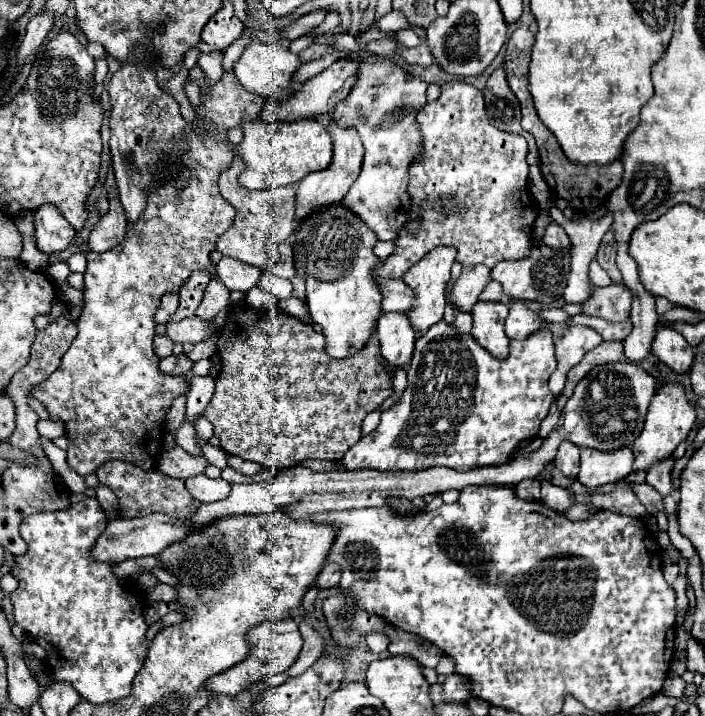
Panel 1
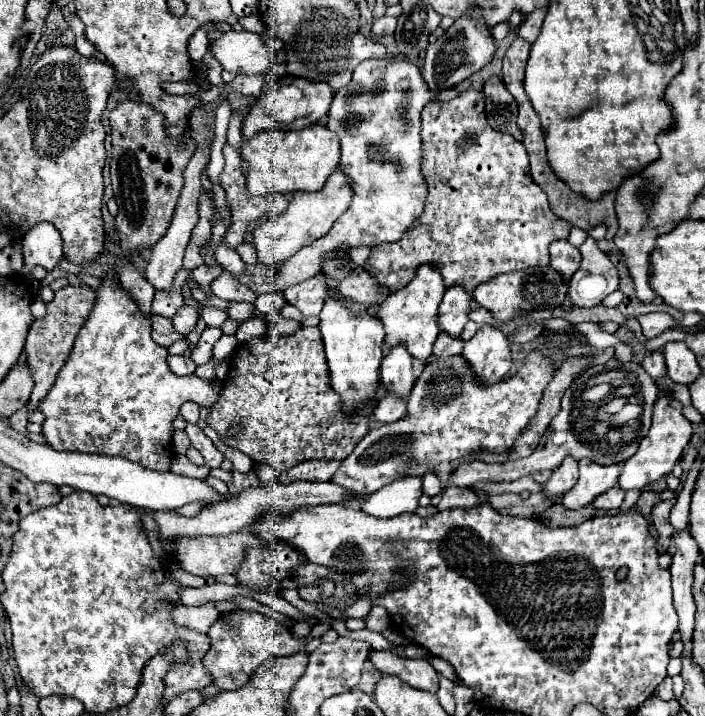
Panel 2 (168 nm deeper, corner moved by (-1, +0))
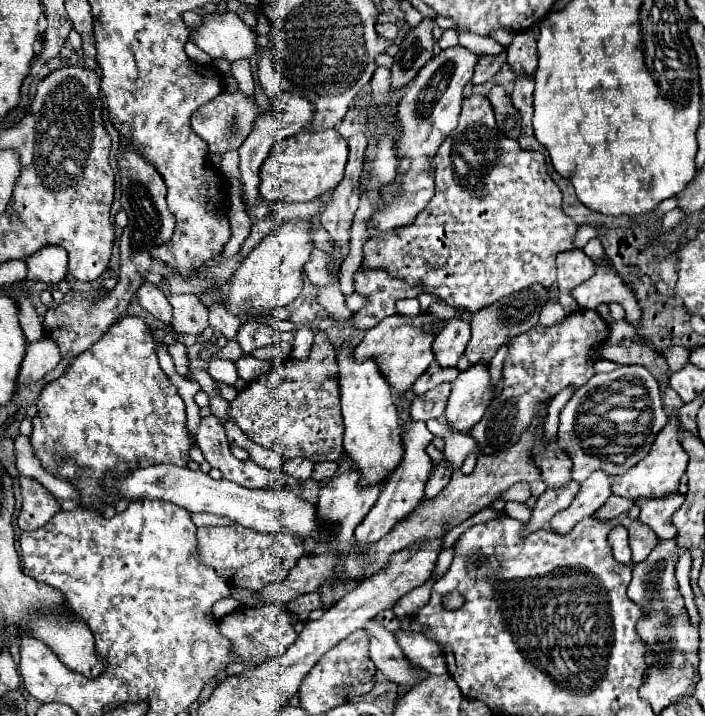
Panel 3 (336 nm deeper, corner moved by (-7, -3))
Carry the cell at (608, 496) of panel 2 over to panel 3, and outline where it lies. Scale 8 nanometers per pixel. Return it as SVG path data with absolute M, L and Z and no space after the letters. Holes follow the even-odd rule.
M680 494L668 496L664 500L638 500L640 512L646 514L646 524L656 532L658 538L672 538L674 526L670 526L670 518L678 506L682 506L684 498Z

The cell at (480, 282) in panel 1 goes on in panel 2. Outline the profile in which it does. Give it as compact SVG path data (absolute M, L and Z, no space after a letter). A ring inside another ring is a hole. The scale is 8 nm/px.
M452 285L446 289L444 301L438 309L438 325L440 331L458 337L468 323L468 311L474 307L474 301L468 291L464 291L460 285Z

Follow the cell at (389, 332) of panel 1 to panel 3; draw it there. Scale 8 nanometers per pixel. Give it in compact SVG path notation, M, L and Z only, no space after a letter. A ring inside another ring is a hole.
M414 420L404 422L404 450L406 450L404 460L392 472L392 476L386 482L386 486L382 488L380 498L374 504L374 508L368 512L368 516L356 528L356 532L354 532L354 546L356 548L368 548L370 544L384 538L394 528L394 524L398 524L402 518L406 518L422 502L424 486L426 486L426 480L432 472L432 462L430 462L430 456L424 452L424 448L432 438L434 436L428 432L424 422L414 422Z

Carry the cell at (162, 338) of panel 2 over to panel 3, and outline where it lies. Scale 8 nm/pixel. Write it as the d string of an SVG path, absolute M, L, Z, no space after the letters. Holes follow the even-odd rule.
M144 282L138 292L136 292L136 298L140 302L140 306L144 310L148 310L152 316L156 316L158 320L170 324L170 318L172 318L172 306L168 304L168 298L164 296L162 290L158 290L154 284L150 282Z

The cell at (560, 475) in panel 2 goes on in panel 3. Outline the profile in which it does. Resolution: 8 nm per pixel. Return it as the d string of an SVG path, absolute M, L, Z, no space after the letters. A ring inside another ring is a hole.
M570 482L566 488L556 488L556 490L546 490L538 500L536 500L536 506L532 508L532 516L530 520L524 524L524 530L522 530L522 536L526 534L532 534L534 530L542 530L548 526L550 518L568 508L572 498L576 496L578 492L578 482Z

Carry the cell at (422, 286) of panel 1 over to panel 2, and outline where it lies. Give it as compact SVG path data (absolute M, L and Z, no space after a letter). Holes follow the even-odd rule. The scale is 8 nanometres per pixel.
M424 265L416 271L414 279L388 295L388 299L380 305L376 317L380 317L382 325L384 325L384 331L386 331L386 337L384 337L384 343L388 347L404 341L408 345L408 351L410 355L414 355L416 359L422 359L422 361L428 361L430 353L432 353L432 347L434 347L434 341L440 333L438 325L436 325L436 315L438 315L438 307L440 307L440 299L444 297L444 279L440 275L440 271L436 271L436 267L432 265Z

